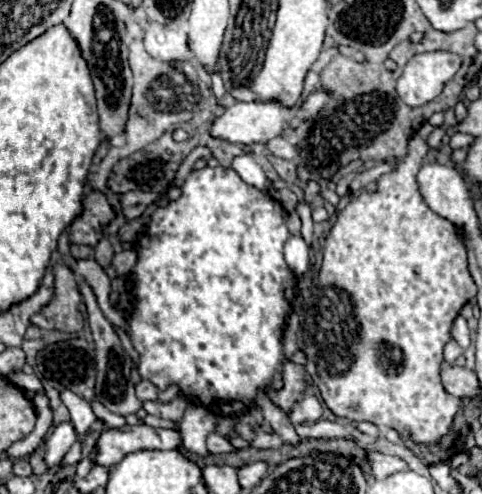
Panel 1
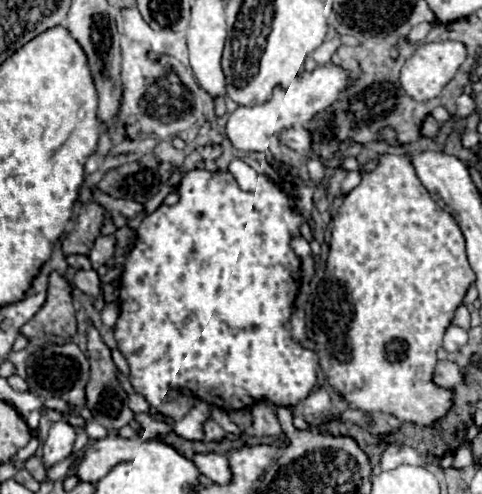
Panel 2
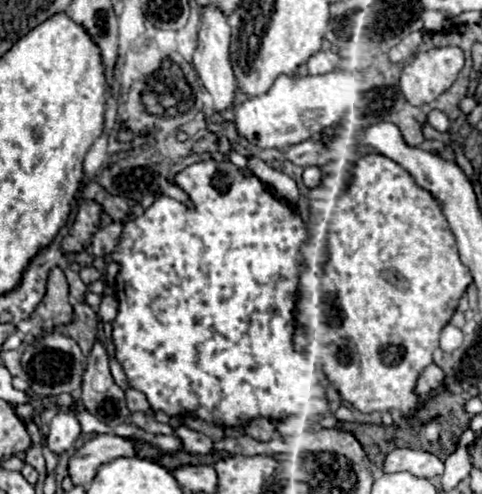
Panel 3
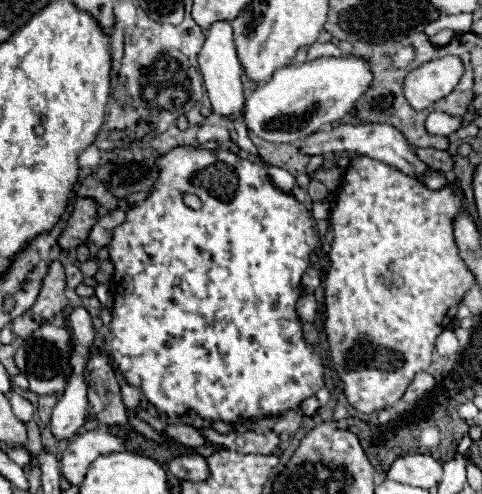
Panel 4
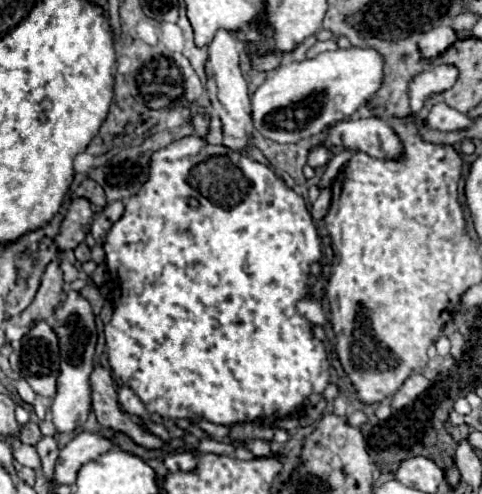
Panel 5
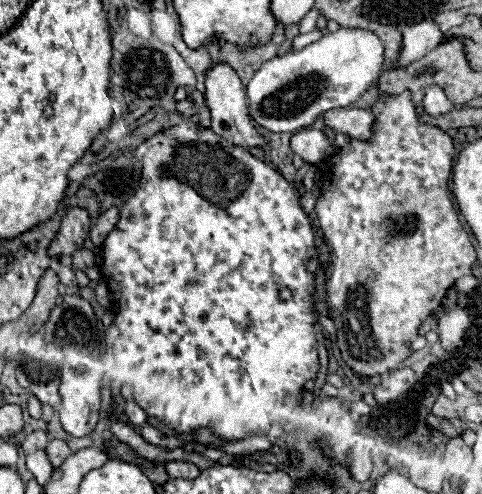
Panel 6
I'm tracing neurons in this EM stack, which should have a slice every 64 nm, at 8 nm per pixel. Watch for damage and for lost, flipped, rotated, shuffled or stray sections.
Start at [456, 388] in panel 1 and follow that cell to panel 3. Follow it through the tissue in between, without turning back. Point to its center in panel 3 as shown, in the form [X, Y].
[433, 377]

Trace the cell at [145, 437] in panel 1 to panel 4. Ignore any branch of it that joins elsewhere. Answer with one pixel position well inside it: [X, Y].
[91, 445]

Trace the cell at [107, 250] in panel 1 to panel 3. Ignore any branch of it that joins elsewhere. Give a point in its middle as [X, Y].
[106, 239]

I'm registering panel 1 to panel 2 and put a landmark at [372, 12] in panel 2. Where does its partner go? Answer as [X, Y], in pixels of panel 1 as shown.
[369, 21]

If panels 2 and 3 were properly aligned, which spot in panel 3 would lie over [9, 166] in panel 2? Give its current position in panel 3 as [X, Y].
[11, 163]

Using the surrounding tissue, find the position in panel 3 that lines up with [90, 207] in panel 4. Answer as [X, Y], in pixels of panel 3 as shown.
[89, 213]

